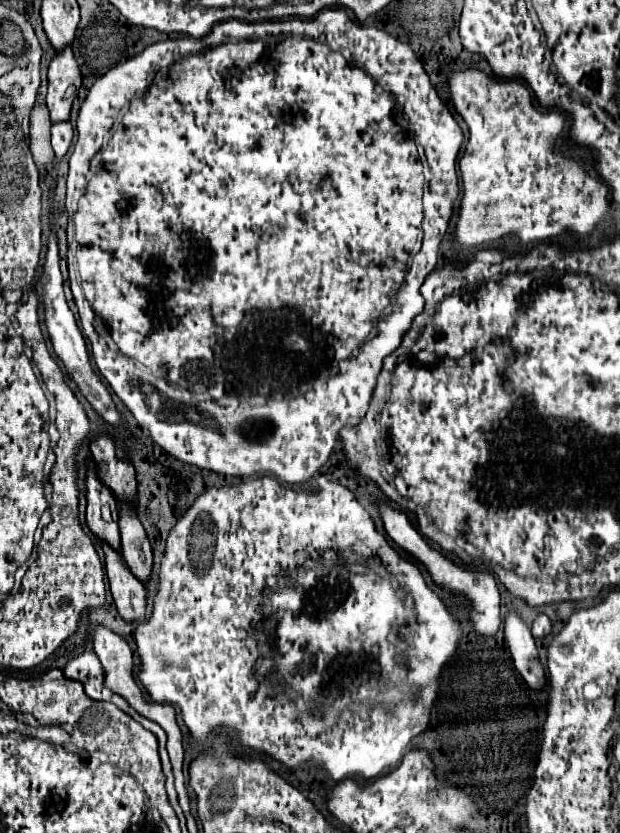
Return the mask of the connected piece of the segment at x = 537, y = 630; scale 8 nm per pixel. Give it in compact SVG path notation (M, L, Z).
M539 614L533 622L533 636L535 638L545 638L547 634L551 634L551 620L545 614Z

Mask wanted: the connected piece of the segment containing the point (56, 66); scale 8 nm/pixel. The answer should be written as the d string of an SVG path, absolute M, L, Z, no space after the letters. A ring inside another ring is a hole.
M73 50L59 52L49 64L49 90L47 90L47 108L51 112L51 122L69 120L71 104L81 88L79 64L73 56Z

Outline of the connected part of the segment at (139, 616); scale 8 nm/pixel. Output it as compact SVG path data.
M103 544L103 550L105 550L109 588L115 606L119 610L119 616L123 616L123 620L129 624L145 620L145 608L147 608L145 586L131 574L121 554L117 554L107 544Z

